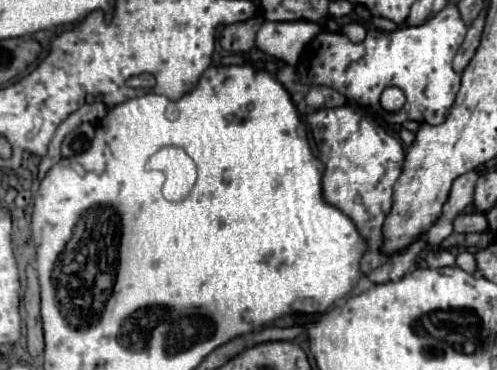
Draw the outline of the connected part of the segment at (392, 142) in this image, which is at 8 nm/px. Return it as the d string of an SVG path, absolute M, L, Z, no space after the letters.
M354 105L318 109L308 117L308 125L320 151L320 159L326 165L322 179L324 197L328 203L344 211L366 239L366 253L362 255L360 269L368 275L386 261L386 257L380 255L382 223L392 207L392 185L404 165L402 142Z

